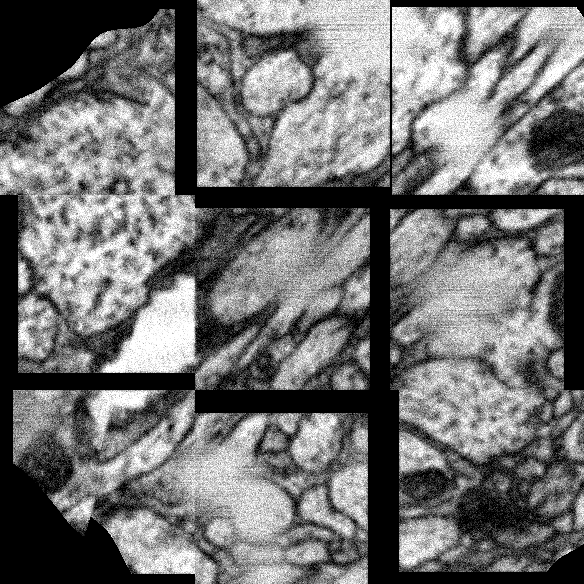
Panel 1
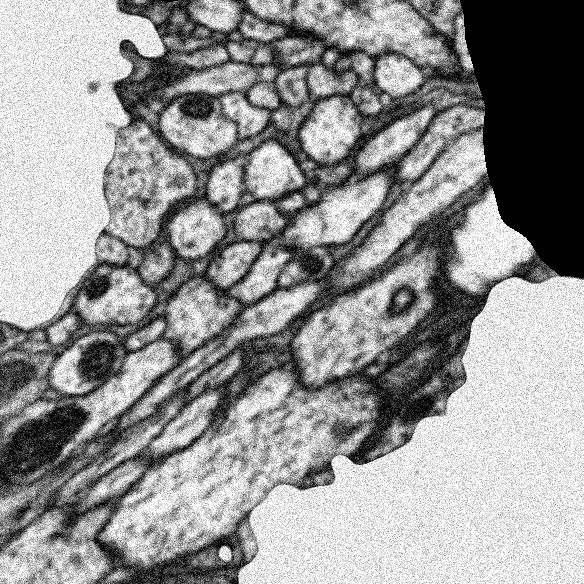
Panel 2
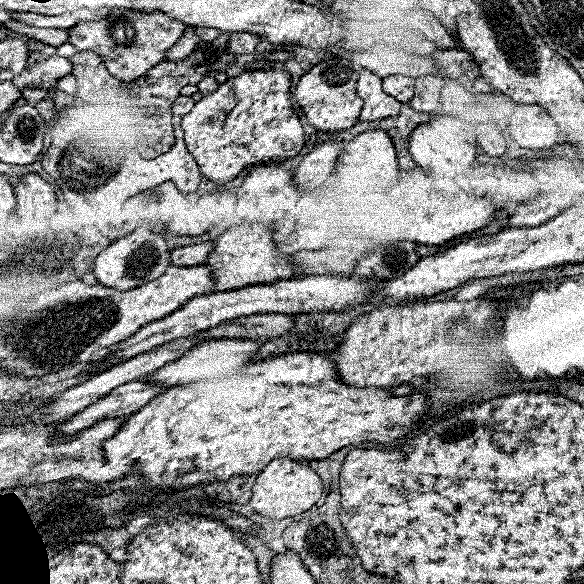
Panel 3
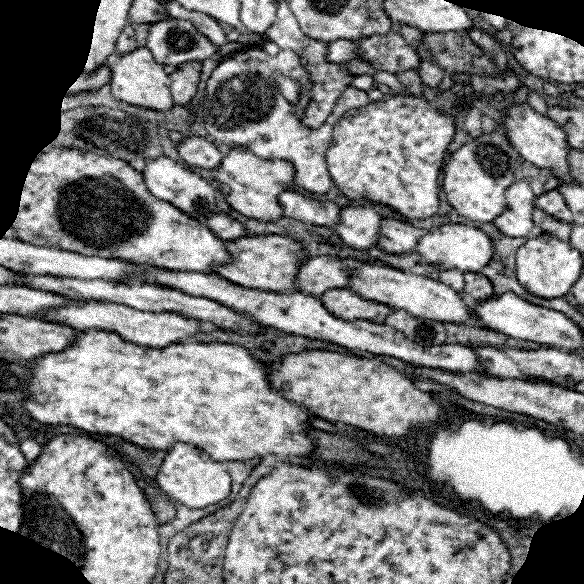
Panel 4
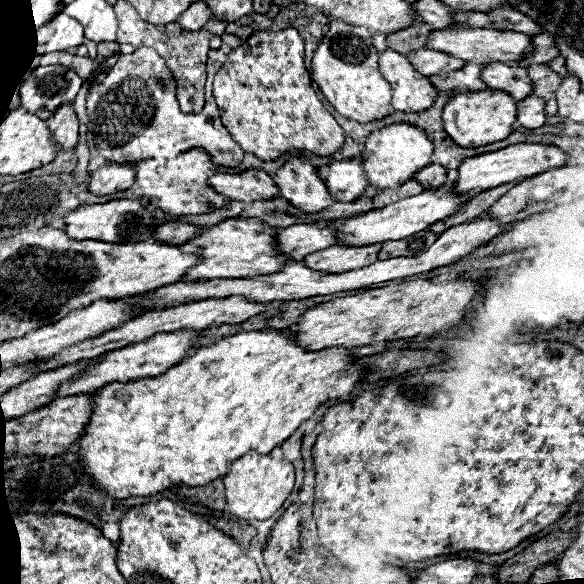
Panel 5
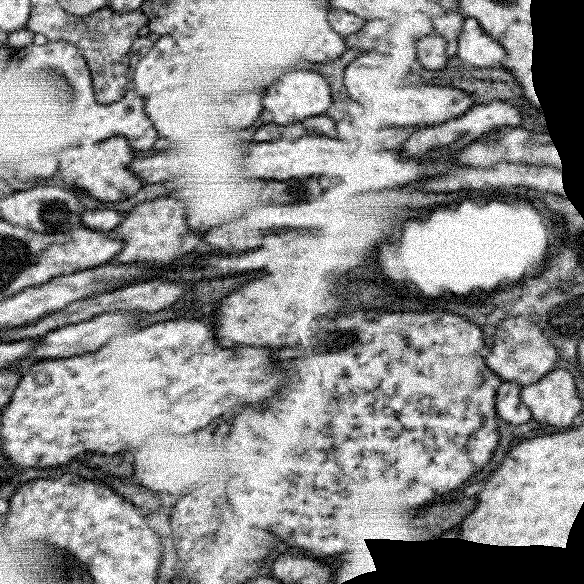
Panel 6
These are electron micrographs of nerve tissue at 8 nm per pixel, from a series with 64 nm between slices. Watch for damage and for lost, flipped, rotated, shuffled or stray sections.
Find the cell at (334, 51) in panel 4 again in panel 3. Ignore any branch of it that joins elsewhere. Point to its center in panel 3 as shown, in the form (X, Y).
(185, 47)

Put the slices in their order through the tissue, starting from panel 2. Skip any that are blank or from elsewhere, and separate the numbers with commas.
2, 3, 6, 5, 4, 1

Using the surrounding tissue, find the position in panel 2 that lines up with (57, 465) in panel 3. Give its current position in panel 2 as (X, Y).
(54, 575)

